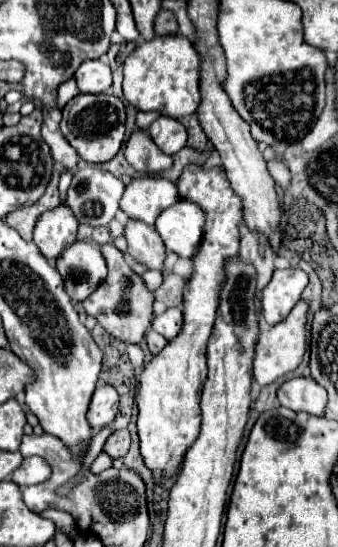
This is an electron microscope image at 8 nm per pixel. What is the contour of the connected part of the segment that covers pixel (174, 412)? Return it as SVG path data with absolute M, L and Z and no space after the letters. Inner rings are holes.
M188 166L178 180L180 198L198 204L206 214L204 240L200 252L192 258L194 272L184 290L184 326L182 332L170 340L158 356L146 364L140 376L138 402L138 436L140 454L152 472L174 476L182 466L186 450L200 434L200 394L206 380L206 342L212 334L218 294L224 278L224 260L238 254L238 222L242 222L242 200L230 190L224 170L220 166L206 170L202 166Z

